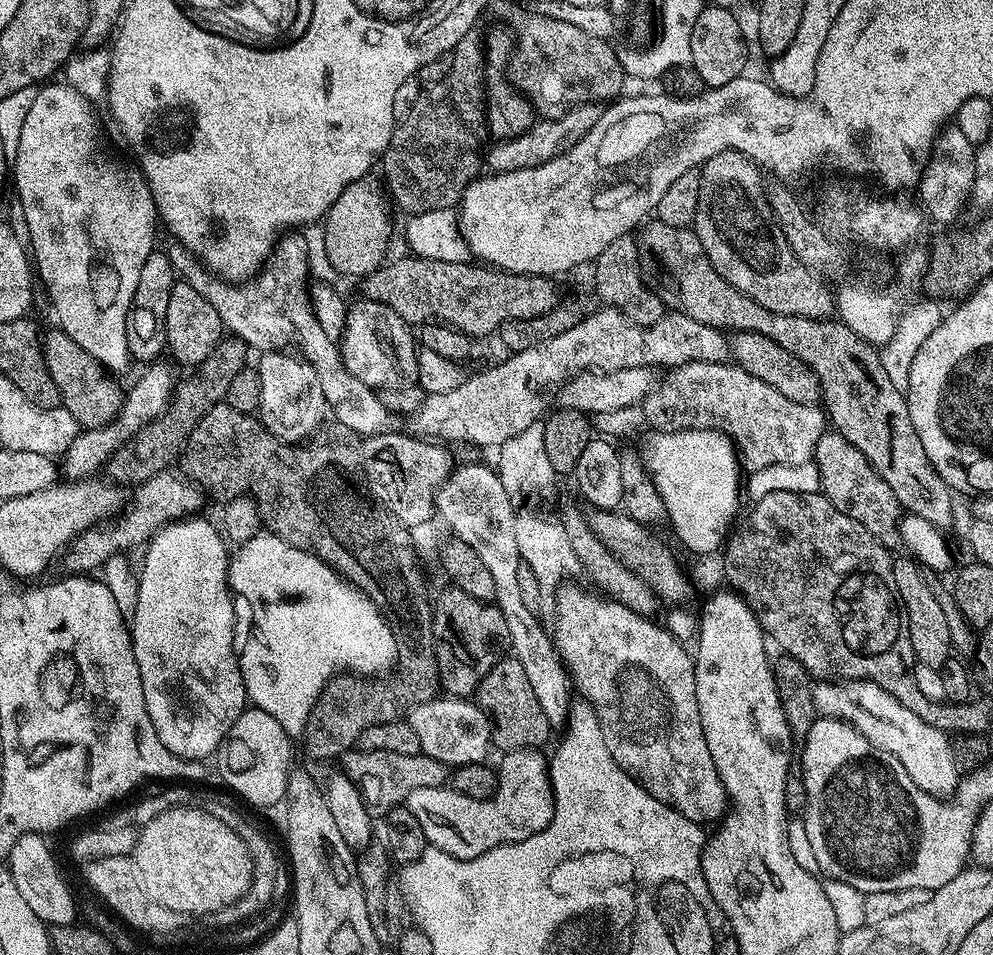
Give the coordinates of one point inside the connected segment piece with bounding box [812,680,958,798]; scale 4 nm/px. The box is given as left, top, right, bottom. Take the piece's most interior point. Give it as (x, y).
(926, 753)

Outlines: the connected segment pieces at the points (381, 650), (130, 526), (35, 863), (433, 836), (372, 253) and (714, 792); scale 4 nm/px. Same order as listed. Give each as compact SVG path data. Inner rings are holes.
M261 530L256 536L250 538L249 541L241 543L239 547L231 553L228 562L228 583L231 591L235 593L239 599L241 596L246 603L253 604L254 607L260 608L260 617L256 620L256 640L250 641L245 648L241 647L238 652L240 674L242 676L242 682L244 683L245 697L247 697L255 707L266 710L266 714L270 714L270 718L276 719L278 726L285 728L288 733L303 733L314 702L319 698L320 691L328 685L328 681L332 679L334 674L351 674L361 678L372 678L375 677L375 672L388 672L391 668L393 671L394 665L398 660L396 636L392 633L393 625L389 623L384 613L374 606L372 600L369 599L360 588L355 588L349 580L341 578L329 564L325 563L324 560L319 560L314 553L303 552L300 548L290 546L290 542L278 538L273 532Z
M165 470L139 485L131 493L122 511L111 522L101 522L94 528L88 528L64 549L64 572L68 574L92 574L103 569L111 556L131 553L131 548L139 549L174 520L191 517L203 506L206 496L197 485L181 478L175 471ZM180 479L180 480L179 480ZM140 544L140 545L139 545Z
M39 832L15 837L12 849L6 854L8 872L12 876L14 886L18 888L18 894L45 925L70 924L77 919L76 900L72 897L72 892L68 889L68 884L44 840L47 839Z
M516 754L511 757L508 772L496 782L496 793L488 800L466 798L466 794L458 794L451 786L439 788L419 788L408 795L406 807L424 831L425 841L433 848L441 848L459 860L478 858L478 854L486 854L486 850L494 850L494 846L522 842L542 830L552 821L554 814L554 798L552 797L552 780L548 777L548 760L539 760L536 754Z
M374 174L355 179L335 199L322 222L322 240L326 258L338 273L363 278L383 264L392 234L387 207L381 179Z
M565 582L556 589L556 625L551 625L550 635L554 641L556 651L566 669L571 683L581 692L583 703L589 704L595 711L598 718L598 726L602 726L602 742L606 742L606 750L610 750L610 758L618 762L620 768L624 768L636 781L645 788L654 798L658 798L666 806L678 810L690 822L701 826L715 825L723 821L730 808L730 801L726 790L722 786L722 778L718 774L718 766L714 766L714 758L710 758L710 746L706 746L706 734L702 734L702 718L698 714L698 694L696 693L696 662L691 651L688 652L683 643L677 640L667 627L655 624L647 620L637 609L626 608L623 604L611 599L601 598L599 595L591 596L584 588L572 584L576 582Z

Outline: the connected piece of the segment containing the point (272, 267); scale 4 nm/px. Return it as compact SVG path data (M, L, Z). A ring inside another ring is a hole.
M300 230L285 231L272 247L272 252L264 267L251 280L243 282L229 282L214 278L213 273L209 272L196 257L190 255L181 244L169 243L170 246L167 245L166 251L168 261L172 263L177 277L183 283L194 286L194 290L198 290L198 294L207 298L210 306L214 306L214 310L218 310L218 318L222 318L225 329L235 339L241 340L249 349L276 350L281 346L291 346L307 360L310 366L314 366L314 370L318 374L318 382L322 382L322 394L327 411L338 422L342 422L342 426L350 426L350 430L354 430L361 438L393 431L394 417L392 413L386 410L386 406L382 406L379 395L373 389L358 382L358 378L354 378L346 371L340 360L337 341L326 338L322 326L318 326L318 320L314 318L310 303L310 279L308 280L308 244L304 241L302 233L303 231Z

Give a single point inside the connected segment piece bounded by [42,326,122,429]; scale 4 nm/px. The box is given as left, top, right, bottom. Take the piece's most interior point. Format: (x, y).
(87, 395)

